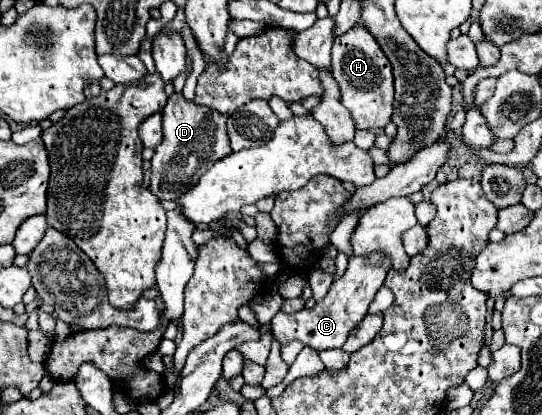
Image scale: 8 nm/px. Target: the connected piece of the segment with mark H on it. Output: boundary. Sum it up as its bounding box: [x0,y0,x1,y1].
[333,26,393,130]

